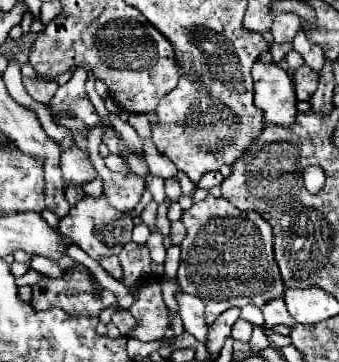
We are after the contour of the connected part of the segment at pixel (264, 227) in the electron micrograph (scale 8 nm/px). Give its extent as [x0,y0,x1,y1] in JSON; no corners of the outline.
[178,194,286,326]

